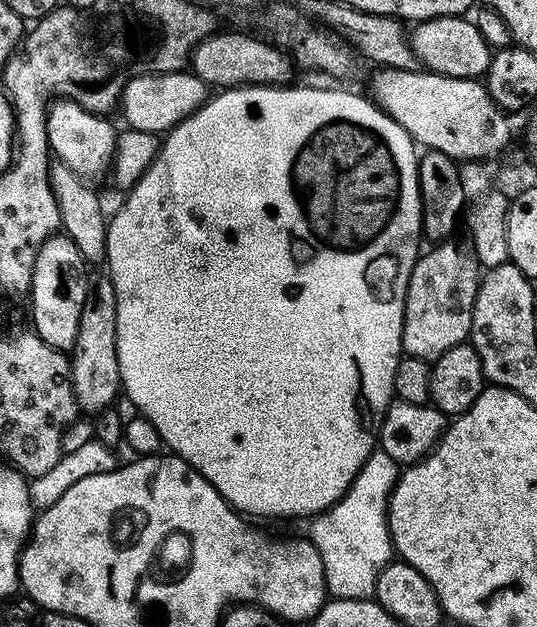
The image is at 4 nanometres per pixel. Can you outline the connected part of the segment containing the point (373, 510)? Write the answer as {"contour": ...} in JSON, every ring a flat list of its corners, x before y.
{"contour":[[375,449,364,468,352,480,348,492,335,506,309,523,309,541,320,552,324,564,326,589,331,599,365,598,374,593,382,569,395,557,390,538,390,494,398,482,400,466,384,449]]}

